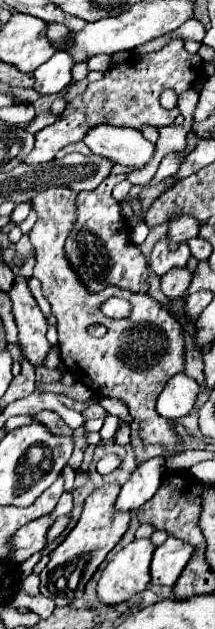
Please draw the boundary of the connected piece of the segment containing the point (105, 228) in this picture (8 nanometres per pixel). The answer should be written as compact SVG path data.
M108 175L98 189L78 193L78 217L66 241L66 253L84 285L94 291L100 291L104 285L118 285L134 293L148 291L148 263L142 251L130 243L120 203L112 197L112 187L125 179L122 175Z

